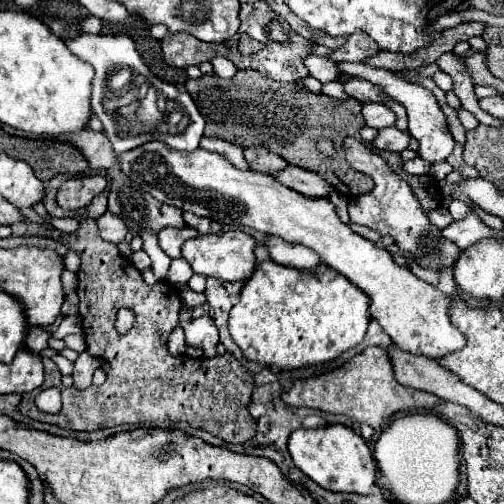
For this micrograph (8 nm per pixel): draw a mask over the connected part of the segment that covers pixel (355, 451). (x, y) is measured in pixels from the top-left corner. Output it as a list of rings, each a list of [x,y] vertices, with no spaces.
[[[329,424],[321,428],[299,428],[289,436],[289,454],[293,464],[303,470],[313,482],[331,492],[371,494],[375,484],[375,462],[367,442],[353,428]]]

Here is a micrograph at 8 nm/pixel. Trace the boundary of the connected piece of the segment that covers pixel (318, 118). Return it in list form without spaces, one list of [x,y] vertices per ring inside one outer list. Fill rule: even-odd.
[[[251,68],[239,70],[231,80],[215,74],[205,74],[197,80],[189,78],[185,88],[207,122],[205,136],[223,138],[243,148],[265,146],[289,164],[317,172],[345,198],[357,198],[373,190],[373,180],[367,174],[353,172],[347,162],[341,162],[341,138],[353,136],[359,140],[359,128],[365,126],[359,100],[349,98],[347,102],[339,102],[325,94],[313,94],[301,84],[275,82]],[[317,138],[333,138],[337,156],[321,156],[315,148]]]

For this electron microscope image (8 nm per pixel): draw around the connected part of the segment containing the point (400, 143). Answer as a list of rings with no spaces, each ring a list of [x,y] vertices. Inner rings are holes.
[[[395,126],[379,130],[377,138],[373,140],[373,146],[379,150],[389,150],[389,152],[401,152],[409,144],[409,136],[399,132]]]

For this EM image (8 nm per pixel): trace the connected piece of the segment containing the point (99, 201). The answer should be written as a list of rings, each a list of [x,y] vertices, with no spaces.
[[[107,190],[93,198],[93,202],[87,206],[87,218],[99,218],[103,212],[107,212]]]

